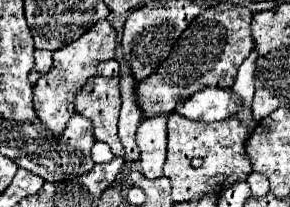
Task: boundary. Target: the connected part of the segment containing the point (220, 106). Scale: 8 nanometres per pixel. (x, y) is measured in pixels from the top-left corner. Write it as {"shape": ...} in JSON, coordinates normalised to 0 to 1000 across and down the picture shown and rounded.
{"shape":[[[728,415],[610,493],[597,541],[652,580],[693,580],[721,599],[721,589],[776,580],[817,531],[824,531],[824,473],[797,435]]]}

